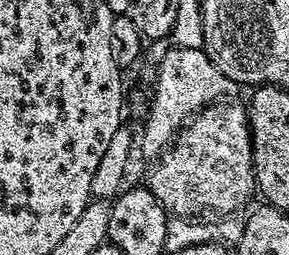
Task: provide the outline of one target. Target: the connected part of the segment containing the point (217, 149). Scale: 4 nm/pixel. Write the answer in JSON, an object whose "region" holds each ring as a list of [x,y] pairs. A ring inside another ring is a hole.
{"region":[[[220,100],[218,102],[213,102],[211,105],[205,107],[203,110],[199,111],[194,118],[190,119],[184,125],[183,129],[175,135],[175,141],[159,155],[158,158],[154,159],[150,163],[151,171],[147,174],[147,179],[145,179],[145,185],[147,191],[149,191],[157,201],[163,205],[163,209],[167,211],[168,215],[190,219],[192,216],[207,216],[207,214],[212,210],[215,214],[231,214],[234,210],[239,210],[247,201],[251,198],[251,193],[254,195],[256,193],[257,187],[255,185],[255,165],[253,164],[253,152],[251,151],[251,126],[247,123],[247,111],[241,105],[238,106],[235,100]]]}

